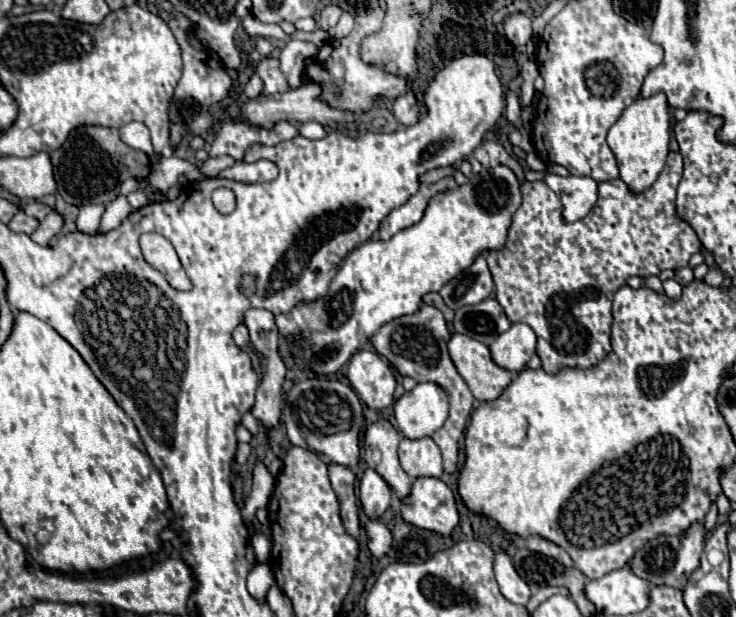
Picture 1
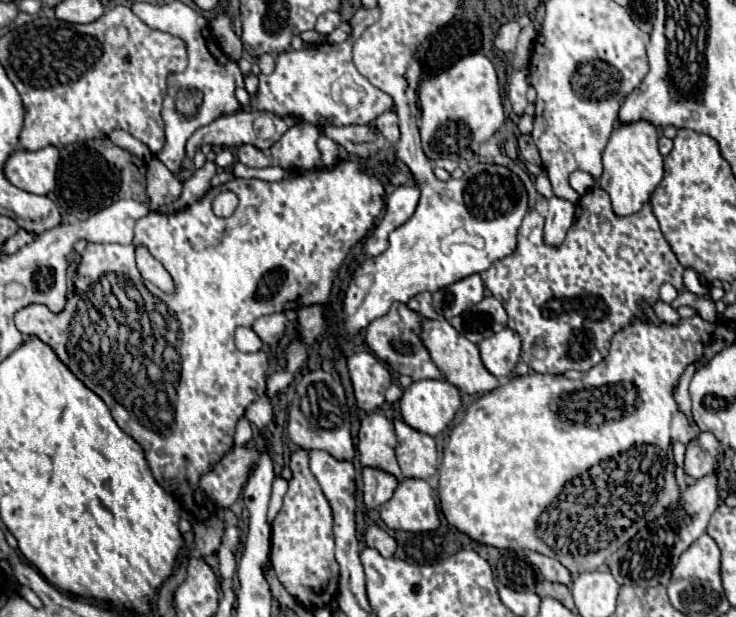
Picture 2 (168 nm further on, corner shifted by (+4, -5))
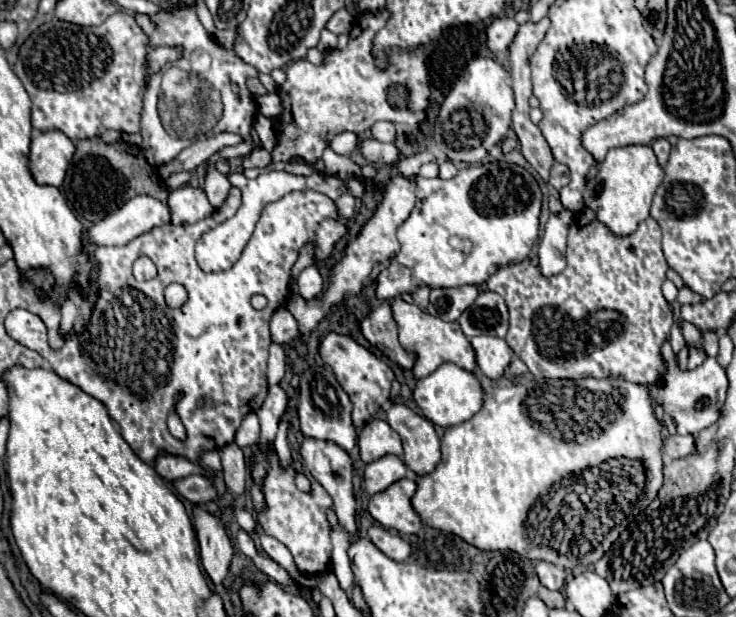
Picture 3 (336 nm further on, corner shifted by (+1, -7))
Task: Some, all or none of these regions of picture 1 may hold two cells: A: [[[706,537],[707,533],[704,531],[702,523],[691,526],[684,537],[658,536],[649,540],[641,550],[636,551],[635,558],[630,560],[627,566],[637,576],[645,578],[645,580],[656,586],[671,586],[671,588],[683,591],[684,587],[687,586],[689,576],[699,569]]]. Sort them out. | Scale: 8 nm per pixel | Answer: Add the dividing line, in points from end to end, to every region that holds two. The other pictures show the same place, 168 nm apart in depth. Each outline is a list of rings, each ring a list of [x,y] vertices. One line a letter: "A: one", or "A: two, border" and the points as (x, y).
A: one

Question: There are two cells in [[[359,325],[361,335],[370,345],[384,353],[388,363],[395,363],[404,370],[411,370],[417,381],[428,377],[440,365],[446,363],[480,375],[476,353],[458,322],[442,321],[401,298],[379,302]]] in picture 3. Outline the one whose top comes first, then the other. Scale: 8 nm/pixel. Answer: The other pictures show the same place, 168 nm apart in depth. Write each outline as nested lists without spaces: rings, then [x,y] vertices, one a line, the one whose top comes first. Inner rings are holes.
[[[401,298],[390,301],[393,306],[393,315],[397,321],[400,344],[404,349],[417,353],[414,369],[411,369],[417,381],[434,373],[442,364],[451,363],[470,372],[480,375],[477,369],[476,353],[470,341],[464,336],[458,322],[442,321],[428,312],[420,310],[416,305],[406,303]]]
[[[389,300],[372,307],[359,325],[361,335],[384,353],[388,363],[395,363],[404,370],[414,369],[417,353],[404,349],[400,344],[398,325]]]

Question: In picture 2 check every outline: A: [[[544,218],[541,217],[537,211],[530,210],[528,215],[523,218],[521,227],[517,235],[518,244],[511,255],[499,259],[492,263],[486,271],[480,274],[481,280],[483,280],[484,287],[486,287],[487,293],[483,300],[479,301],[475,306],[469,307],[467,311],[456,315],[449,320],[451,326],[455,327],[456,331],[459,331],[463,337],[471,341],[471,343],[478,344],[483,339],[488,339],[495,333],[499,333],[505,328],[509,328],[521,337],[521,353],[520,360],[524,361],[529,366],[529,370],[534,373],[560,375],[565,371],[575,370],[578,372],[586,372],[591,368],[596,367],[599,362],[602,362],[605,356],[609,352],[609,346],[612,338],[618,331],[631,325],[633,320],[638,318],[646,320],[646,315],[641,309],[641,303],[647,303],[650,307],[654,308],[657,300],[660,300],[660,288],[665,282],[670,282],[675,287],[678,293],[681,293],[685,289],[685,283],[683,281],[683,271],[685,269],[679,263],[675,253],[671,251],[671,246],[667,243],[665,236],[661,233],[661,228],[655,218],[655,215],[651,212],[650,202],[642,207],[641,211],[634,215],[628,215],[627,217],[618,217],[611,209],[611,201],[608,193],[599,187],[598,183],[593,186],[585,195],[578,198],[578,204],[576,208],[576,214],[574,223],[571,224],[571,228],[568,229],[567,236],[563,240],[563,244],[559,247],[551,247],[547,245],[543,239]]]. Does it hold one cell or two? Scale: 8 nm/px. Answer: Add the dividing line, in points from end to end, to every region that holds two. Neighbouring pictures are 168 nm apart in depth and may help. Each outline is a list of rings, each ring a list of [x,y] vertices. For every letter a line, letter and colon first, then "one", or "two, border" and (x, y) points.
A: two, border (488, 294), (504, 308), (508, 327)

